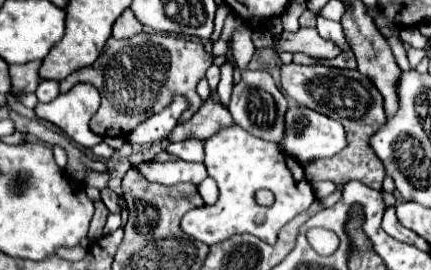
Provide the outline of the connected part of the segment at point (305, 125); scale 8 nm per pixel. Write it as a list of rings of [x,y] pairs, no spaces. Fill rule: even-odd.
[[[291,107],[287,111],[285,125],[287,125],[287,139],[283,139],[281,145],[287,155],[295,157],[301,163],[309,161],[309,159],[319,159],[319,157],[333,157],[341,149],[347,147],[347,137],[345,137],[343,125],[309,107]]]

